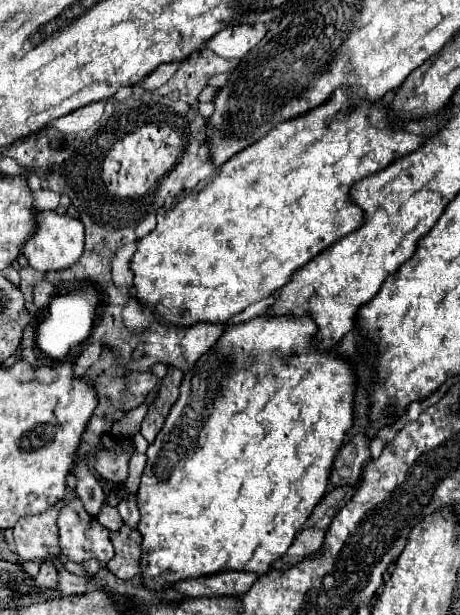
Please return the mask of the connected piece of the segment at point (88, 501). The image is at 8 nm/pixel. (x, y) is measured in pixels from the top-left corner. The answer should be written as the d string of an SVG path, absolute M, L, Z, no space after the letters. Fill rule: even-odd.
M75 458L71 474L77 480L77 488L75 490L77 490L77 496L81 498L83 506L85 506L85 510L89 512L89 516L97 516L101 506L103 506L103 500L105 500L105 492L103 492L101 484L89 472L87 464L83 460L79 460L79 458Z

